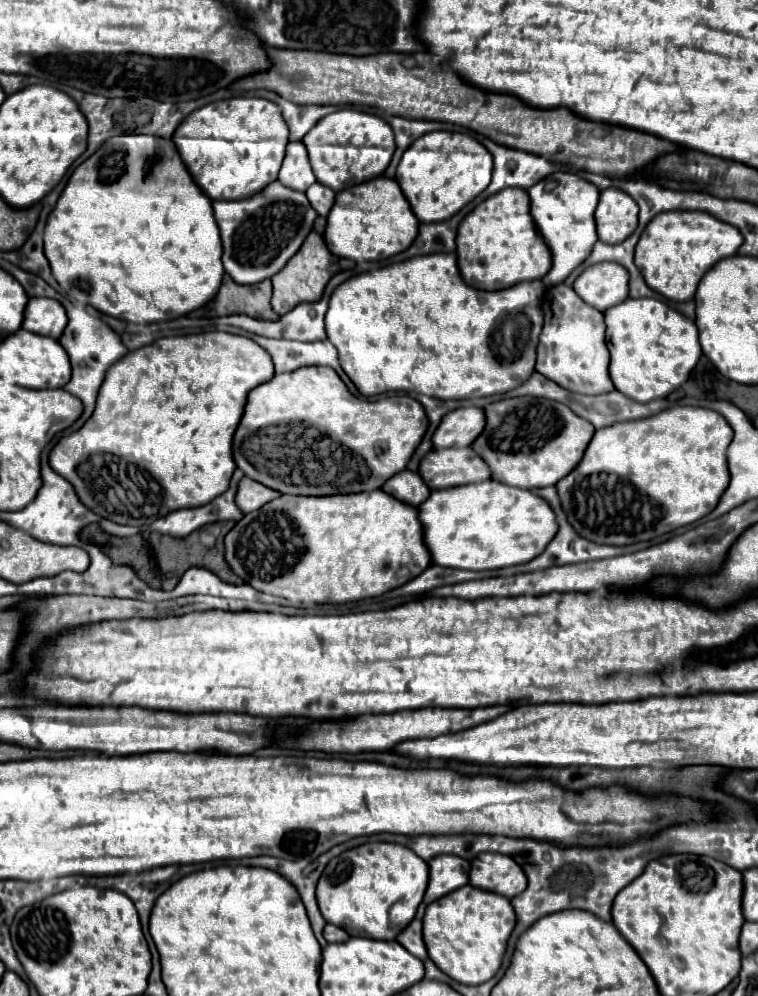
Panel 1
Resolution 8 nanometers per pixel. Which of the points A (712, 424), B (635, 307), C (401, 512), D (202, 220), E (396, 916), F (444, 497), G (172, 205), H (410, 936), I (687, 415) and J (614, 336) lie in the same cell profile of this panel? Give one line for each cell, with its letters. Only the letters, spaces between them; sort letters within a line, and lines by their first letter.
A I
B J
C
D G
E
F
H

